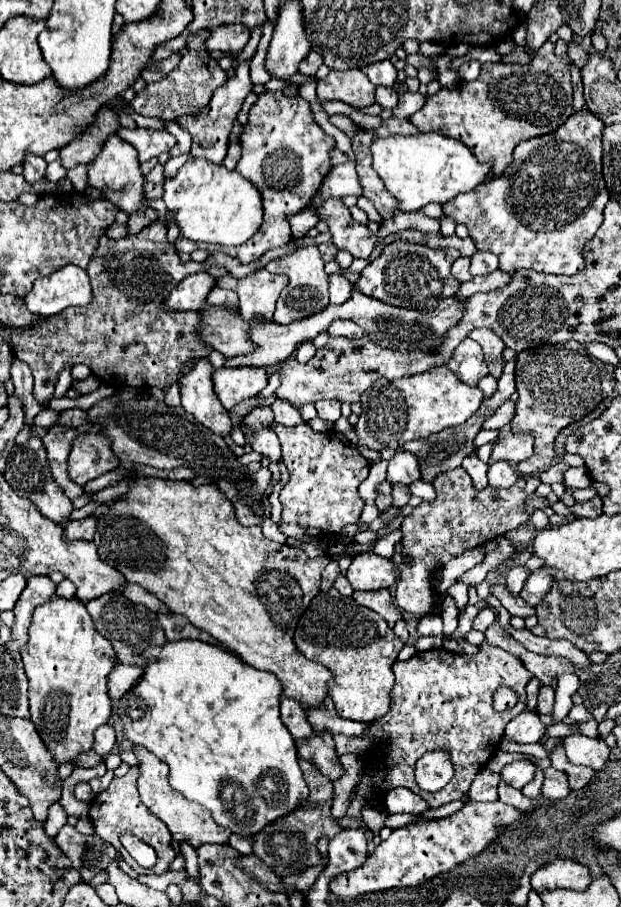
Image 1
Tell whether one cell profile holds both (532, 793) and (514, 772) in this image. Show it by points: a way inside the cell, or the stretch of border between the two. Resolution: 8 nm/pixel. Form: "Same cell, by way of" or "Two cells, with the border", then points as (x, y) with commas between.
Two cells, with the border (522, 790), (529, 782), (533, 780), (534, 774), (536, 772), (535, 766), (530, 762), (530, 760)

